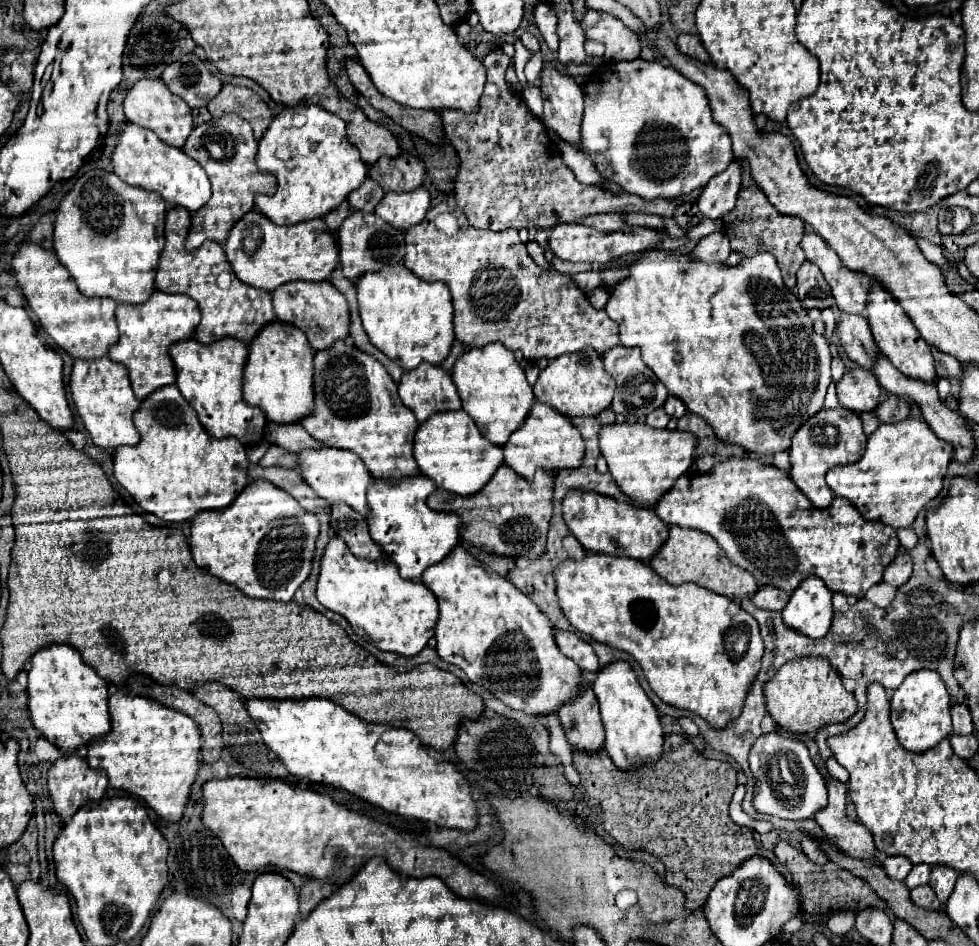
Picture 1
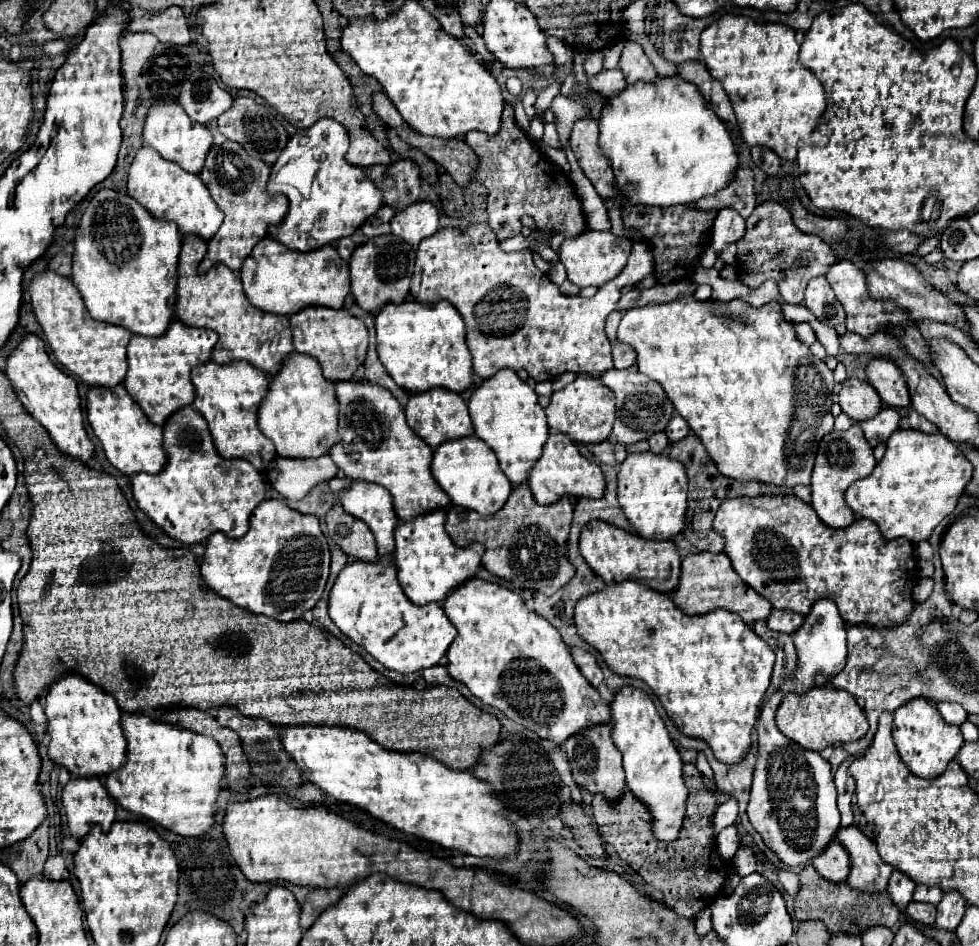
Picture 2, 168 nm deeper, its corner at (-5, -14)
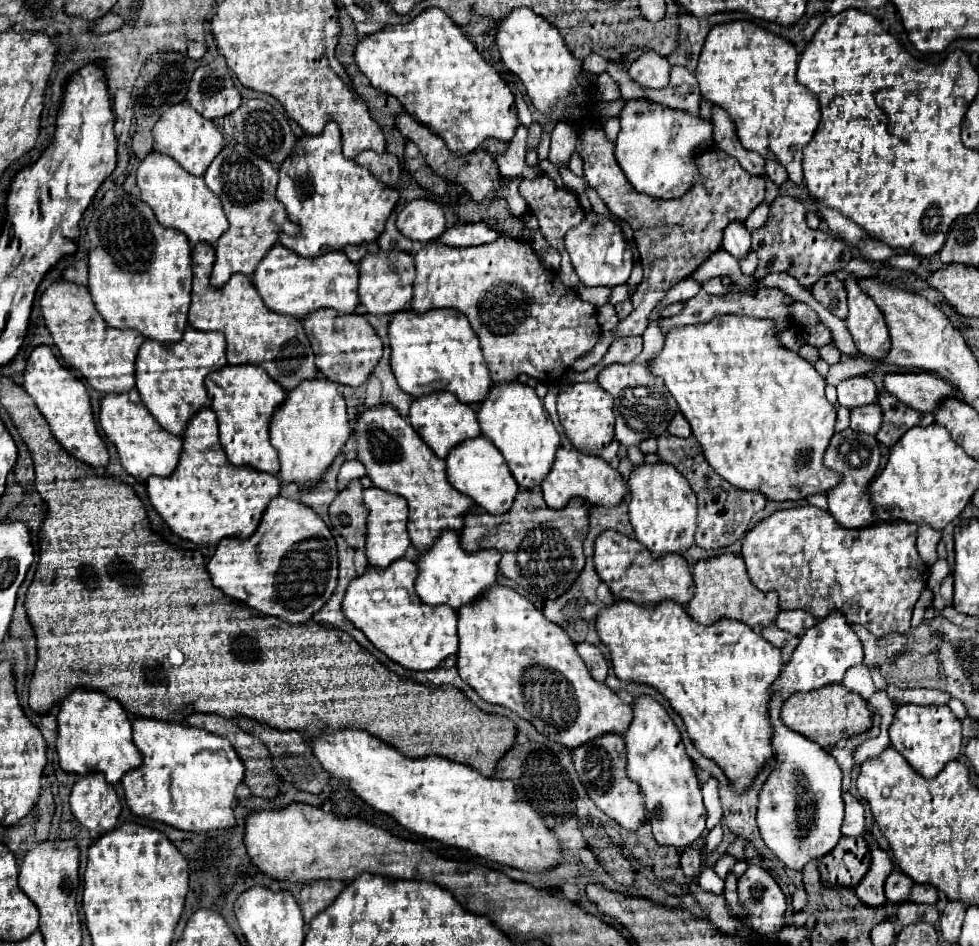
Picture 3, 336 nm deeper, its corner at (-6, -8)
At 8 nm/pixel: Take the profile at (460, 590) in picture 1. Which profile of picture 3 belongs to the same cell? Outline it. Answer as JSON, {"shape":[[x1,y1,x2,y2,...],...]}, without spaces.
{"shape":[[492,585,492,589,488,589,488,593,478,599,478,603,464,605,458,611,458,635,460,649,456,657,462,681,466,681,486,703,502,705,518,713,550,741,562,743,568,749,576,749,578,745,584,745,586,741,606,733,624,735,624,731,630,727,634,717,632,707,622,703,620,697,610,687,606,687,606,683,594,681,576,651,576,643,568,639,564,629,548,621,542,611,538,611,514,589]]}

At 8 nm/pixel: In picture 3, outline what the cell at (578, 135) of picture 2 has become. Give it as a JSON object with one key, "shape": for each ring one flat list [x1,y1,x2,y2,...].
{"shape":[[586,129,578,137,576,153,584,159,584,177,588,185,602,197,606,207,626,221,634,233,644,233,644,237,636,237,644,279,630,297,634,311,614,327,614,337,642,335,648,327,650,313,664,299,666,291,688,277,722,247,722,233,726,225,734,221,744,223,750,211,764,201,764,179,746,173,734,157,722,153,718,147,710,147,696,157,700,173,698,185,684,197,670,201,642,195,630,185,630,181,626,181,626,175,614,157,614,143,608,141,602,129]]}

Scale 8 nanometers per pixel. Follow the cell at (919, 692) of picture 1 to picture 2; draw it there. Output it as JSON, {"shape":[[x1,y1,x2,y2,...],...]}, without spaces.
{"shape":[[911,699,909,703,901,705,893,713,893,717,893,741,901,759,917,777,933,779,941,775,947,763,955,759,957,751,963,745,961,729,957,725,945,723,945,719,941,719,941,713,937,713,937,705,929,703,929,699]]}

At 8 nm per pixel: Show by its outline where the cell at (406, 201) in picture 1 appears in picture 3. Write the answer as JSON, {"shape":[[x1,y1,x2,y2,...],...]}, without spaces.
{"shape":[[416,199,410,201,396,217,396,227,398,231,418,243,428,243,432,239,438,239,444,229,444,213,442,207,434,201,426,199]]}

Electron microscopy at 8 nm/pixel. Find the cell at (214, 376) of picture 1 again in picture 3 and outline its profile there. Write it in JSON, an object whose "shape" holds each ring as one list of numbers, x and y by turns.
{"shape":[[226,365,206,377,206,389,212,401,210,409,218,417,220,441,230,463,276,475,280,463,276,449,270,445,268,429,272,413,286,399,286,391,272,377,266,377,266,371,256,365]]}

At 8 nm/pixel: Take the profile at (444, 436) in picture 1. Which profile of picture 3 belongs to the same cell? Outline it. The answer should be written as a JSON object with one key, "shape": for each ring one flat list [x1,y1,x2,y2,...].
{"shape":[[480,435,476,439,462,441,462,445,456,445,450,451,450,455,446,457,446,465,448,465,448,481,458,491,472,497,476,505,484,507,488,513,502,515,512,507,514,497,518,493,518,483,512,477,502,453,494,447,494,443,490,443,490,439]]}

